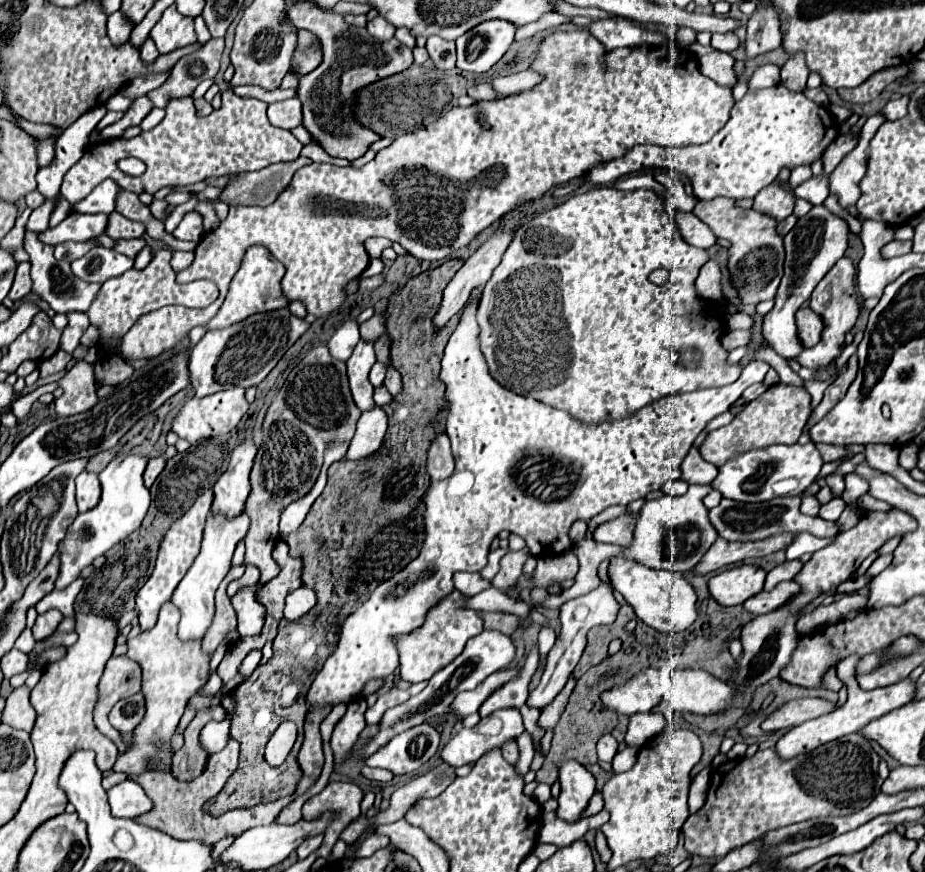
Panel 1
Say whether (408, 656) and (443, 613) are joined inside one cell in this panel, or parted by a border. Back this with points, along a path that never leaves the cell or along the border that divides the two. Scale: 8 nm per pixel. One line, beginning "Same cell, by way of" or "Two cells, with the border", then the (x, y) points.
Same cell, by way of (424, 633)

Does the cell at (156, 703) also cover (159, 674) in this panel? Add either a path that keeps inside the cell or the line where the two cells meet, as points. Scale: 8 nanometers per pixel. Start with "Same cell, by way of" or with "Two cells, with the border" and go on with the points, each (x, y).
Same cell, by way of (166, 689)

